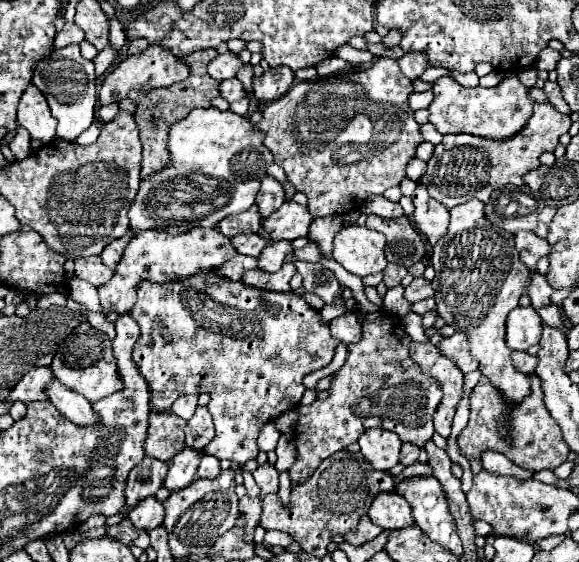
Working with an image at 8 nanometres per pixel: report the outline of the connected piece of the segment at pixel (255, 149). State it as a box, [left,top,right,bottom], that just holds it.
[128,107,272,231]

